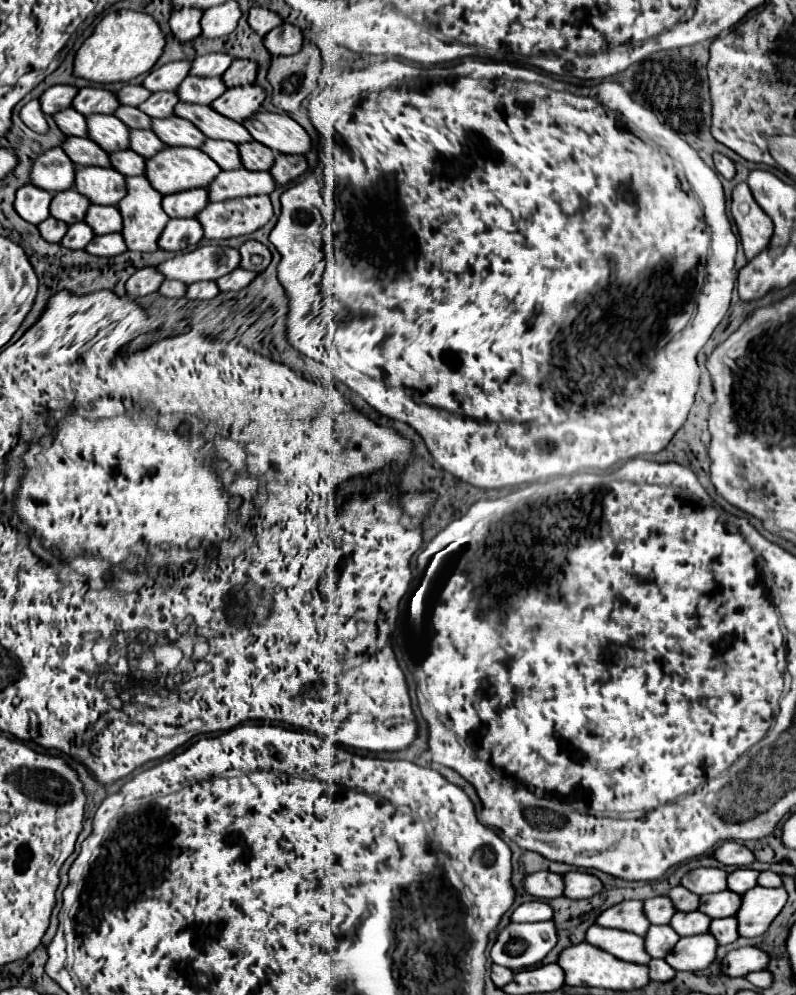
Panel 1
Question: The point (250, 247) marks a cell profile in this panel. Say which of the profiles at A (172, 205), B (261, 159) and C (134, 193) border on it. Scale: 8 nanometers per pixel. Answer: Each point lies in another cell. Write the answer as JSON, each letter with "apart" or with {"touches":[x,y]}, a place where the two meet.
{"A":"apart","B":"apart","C":"apart"}

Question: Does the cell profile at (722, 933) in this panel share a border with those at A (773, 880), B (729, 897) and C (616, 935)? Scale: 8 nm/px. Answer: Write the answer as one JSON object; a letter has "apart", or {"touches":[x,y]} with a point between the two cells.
{"A":"apart","B":{"touches":[723,917]},"C":"apart"}

